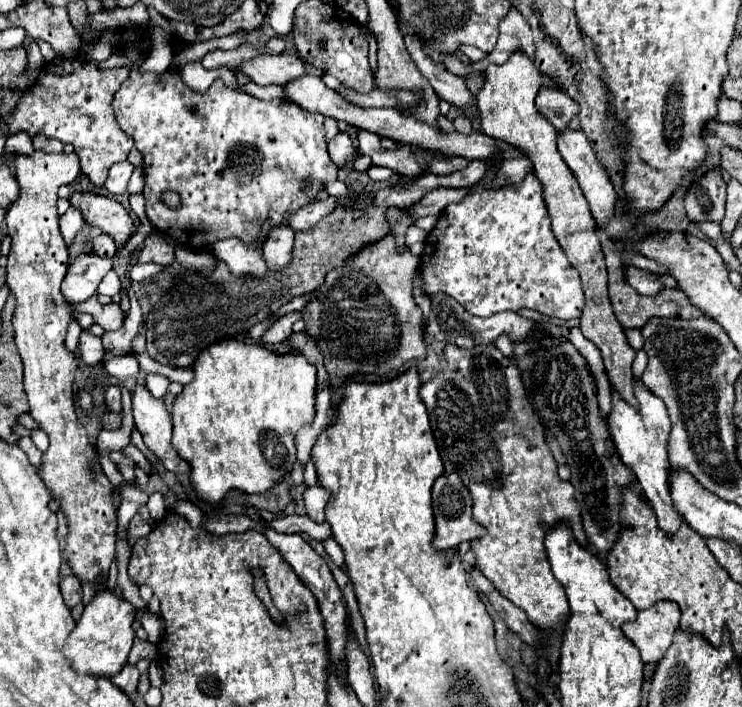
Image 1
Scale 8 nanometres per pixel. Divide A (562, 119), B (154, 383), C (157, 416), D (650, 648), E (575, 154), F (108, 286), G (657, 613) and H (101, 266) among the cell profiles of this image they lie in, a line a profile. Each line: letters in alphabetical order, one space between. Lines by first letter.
A
B
C
D G
E
F
H

